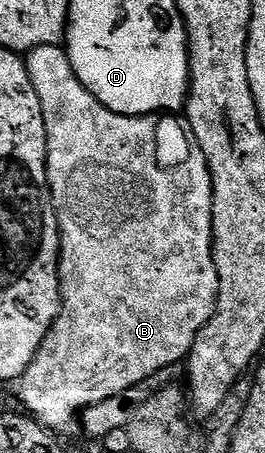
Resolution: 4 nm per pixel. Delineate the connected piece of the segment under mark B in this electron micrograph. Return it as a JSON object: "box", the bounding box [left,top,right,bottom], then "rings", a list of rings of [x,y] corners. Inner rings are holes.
{"box":[18,45,218,431],"rings":[[[47,45],[46,47],[27,50],[26,64],[30,75],[30,83],[34,83],[34,91],[38,95],[38,103],[42,103],[42,119],[46,123],[46,135],[48,136],[48,186],[50,187],[50,195],[56,208],[56,218],[60,228],[60,315],[57,317],[56,322],[52,324],[52,330],[46,335],[42,347],[38,347],[38,355],[34,355],[30,367],[26,370],[24,376],[19,378],[18,386],[20,385],[20,397],[24,400],[25,407],[23,406],[23,408],[31,416],[35,417],[41,425],[49,430],[57,431],[56,429],[62,428],[63,425],[70,424],[75,413],[76,416],[83,414],[88,406],[102,403],[106,399],[110,399],[138,383],[150,379],[150,375],[154,375],[166,367],[181,364],[188,354],[192,352],[194,339],[200,334],[202,327],[206,327],[206,323],[210,323],[210,319],[216,310],[216,300],[218,299],[218,271],[214,267],[214,255],[212,254],[212,176],[208,170],[206,155],[202,155],[198,143],[192,140],[187,128],[181,122],[180,125],[176,122],[177,118],[175,116],[149,115],[147,117],[127,117],[126,115],[118,115],[114,111],[110,111],[102,103],[98,103],[98,99],[94,99],[94,95],[90,95],[90,91],[86,91],[86,87],[82,87],[78,75],[74,75],[74,67],[70,67],[70,59],[67,52],[60,45]]]}

